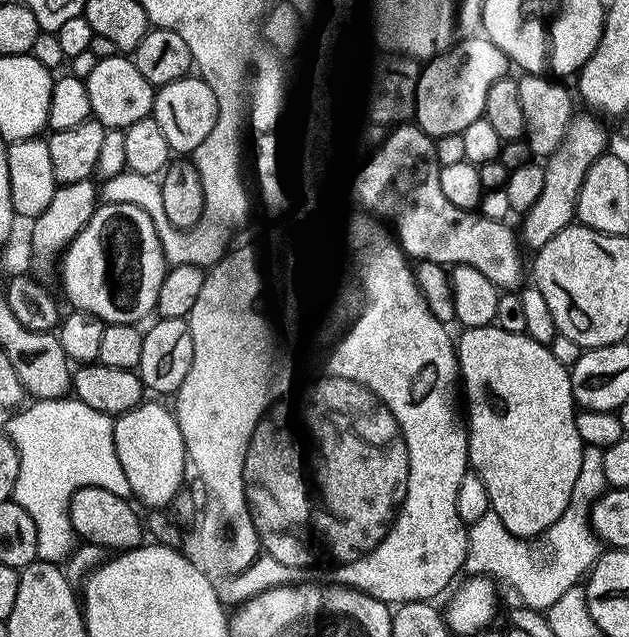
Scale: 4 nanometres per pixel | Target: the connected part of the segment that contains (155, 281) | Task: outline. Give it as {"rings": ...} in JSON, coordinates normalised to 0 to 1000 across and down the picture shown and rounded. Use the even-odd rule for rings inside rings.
{"rings":[[[162,317],[151,328],[137,356],[111,378],[99,410],[99,449],[111,466],[111,480],[151,493],[154,499],[173,509],[176,505],[224,507],[224,499],[246,491],[248,465],[261,440],[267,413],[258,399],[258,385],[245,356],[245,344],[216,320],[184,320]]]}

